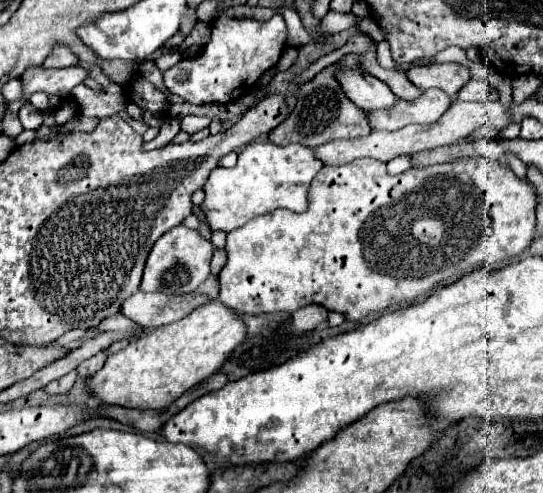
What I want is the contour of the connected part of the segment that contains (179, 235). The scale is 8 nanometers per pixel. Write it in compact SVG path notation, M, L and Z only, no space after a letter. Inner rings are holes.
M177 225L165 235L157 239L153 245L143 281L141 281L141 291L161 291L167 295L183 295L195 291L207 277L209 277L209 261L213 257L213 245L205 237L199 235L199 231L189 229L185 225Z

